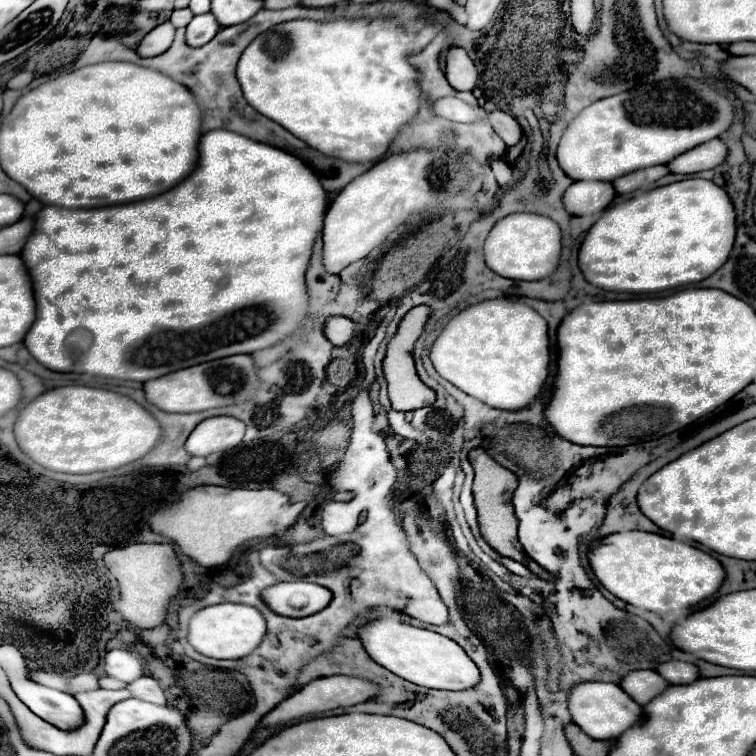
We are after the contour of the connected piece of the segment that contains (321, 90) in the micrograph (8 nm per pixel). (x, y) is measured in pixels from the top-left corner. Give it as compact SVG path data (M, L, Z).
M338 17L332 21L294 19L258 35L242 53L236 69L244 99L264 117L288 129L308 147L346 163L380 159L400 129L420 111L422 73L410 63L410 39L392 17Z

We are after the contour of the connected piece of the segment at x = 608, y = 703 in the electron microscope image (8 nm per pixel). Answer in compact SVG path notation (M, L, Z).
M590 681L590 683L580 683L572 689L570 693L570 713L576 725L584 729L592 739L600 741L616 741L624 731L634 727L640 717L644 715L644 709L624 693L624 689L616 683L600 683L600 681Z

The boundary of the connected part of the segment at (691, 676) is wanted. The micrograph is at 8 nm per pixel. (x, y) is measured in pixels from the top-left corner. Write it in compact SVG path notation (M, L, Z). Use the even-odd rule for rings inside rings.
M686 661L660 663L656 671L672 685L688 685L688 683L694 683L696 679L700 679L698 667L694 663L686 663Z

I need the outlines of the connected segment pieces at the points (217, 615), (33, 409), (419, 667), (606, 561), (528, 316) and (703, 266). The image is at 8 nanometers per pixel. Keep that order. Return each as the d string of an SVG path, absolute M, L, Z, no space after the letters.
M220 603L220 605L204 607L194 613L194 617L190 619L188 641L198 653L206 657L242 659L260 647L264 635L266 635L266 619L256 607L238 605L238 603Z
M86 385L46 391L30 401L14 425L20 449L38 465L60 473L112 471L146 457L160 441L158 421L134 399Z
M380 619L360 627L358 637L368 649L368 655L376 663L420 687L442 691L464 691L472 689L472 685L480 681L480 669L466 655L466 651L456 641L440 633L418 629L408 623L400 623L396 619Z
M622 531L594 541L588 559L598 581L612 595L654 613L698 607L704 599L710 599L726 579L722 563L712 555L690 543L644 531Z
M512 299L476 303L448 321L432 345L430 359L446 381L494 409L526 409L548 379L548 323L532 307Z
M686 179L610 205L586 233L578 265L588 283L616 293L662 293L698 283L730 257L736 239L734 205L716 183Z

